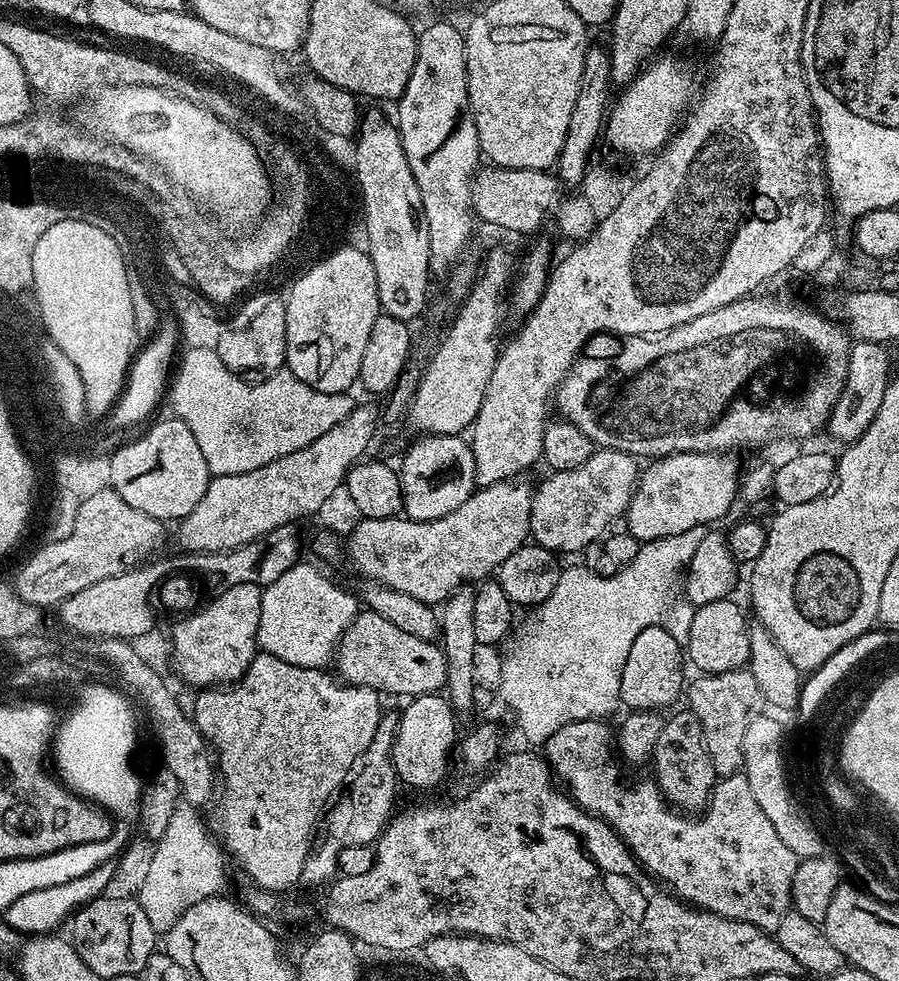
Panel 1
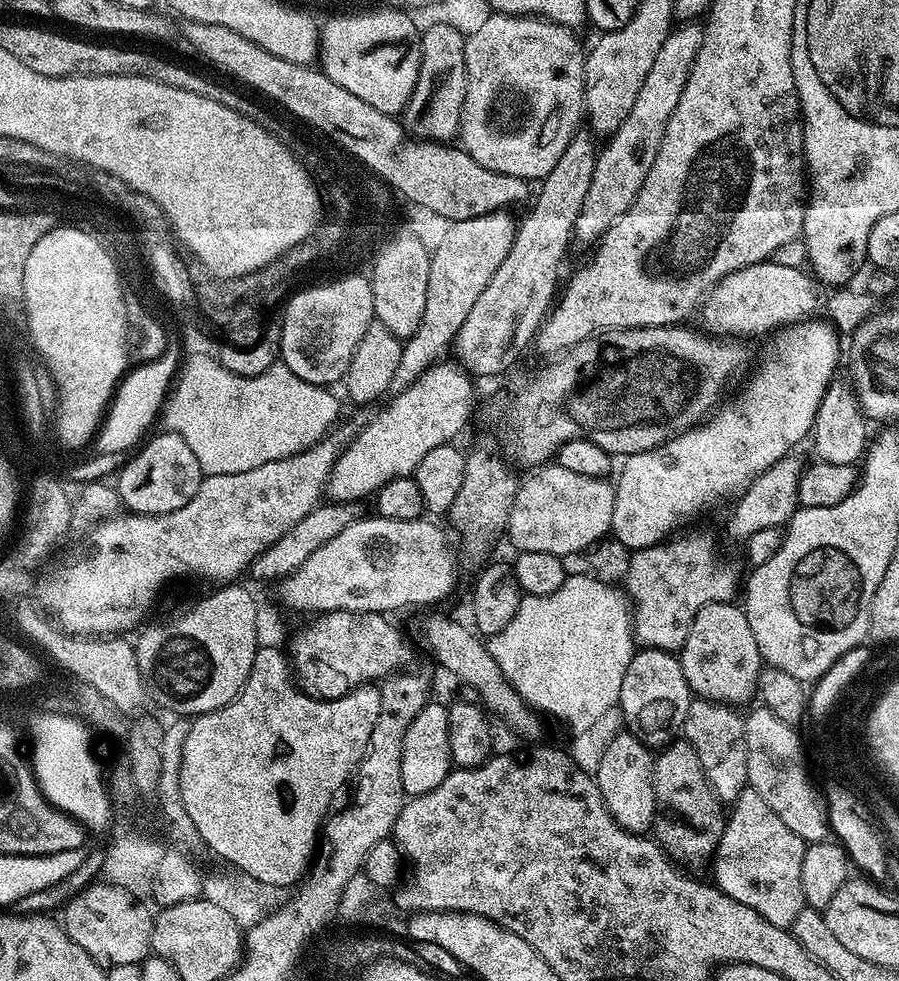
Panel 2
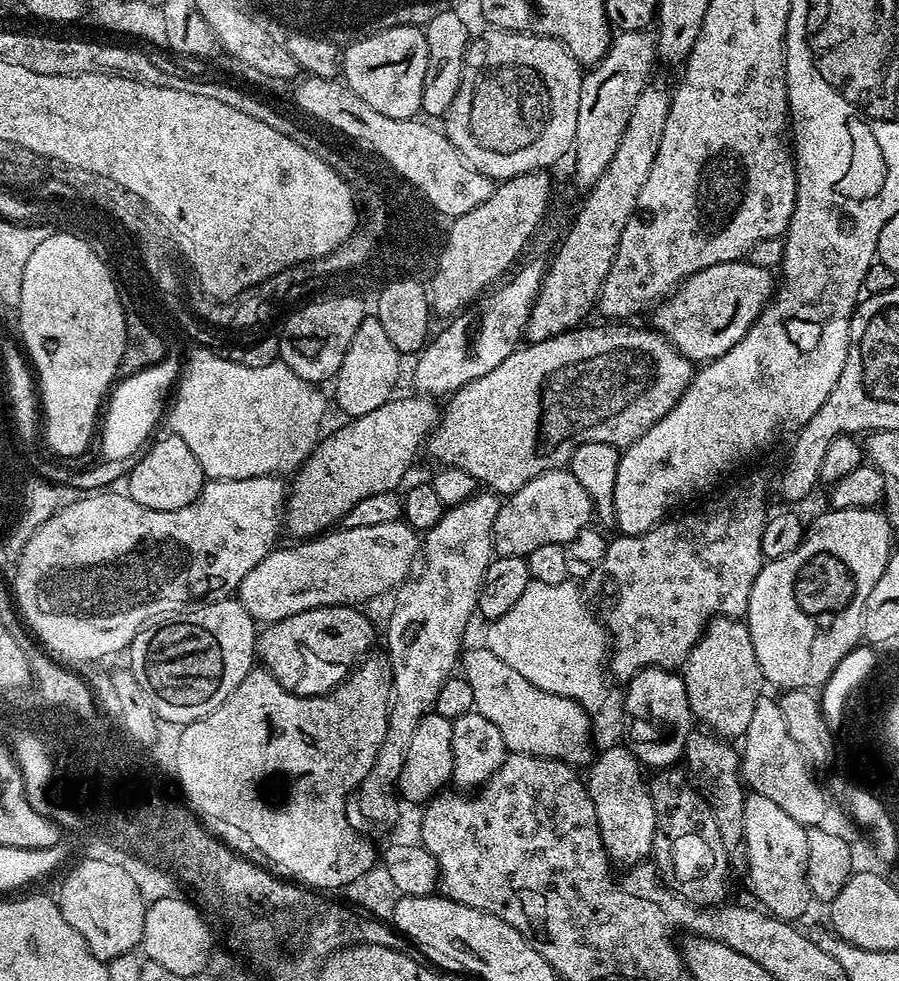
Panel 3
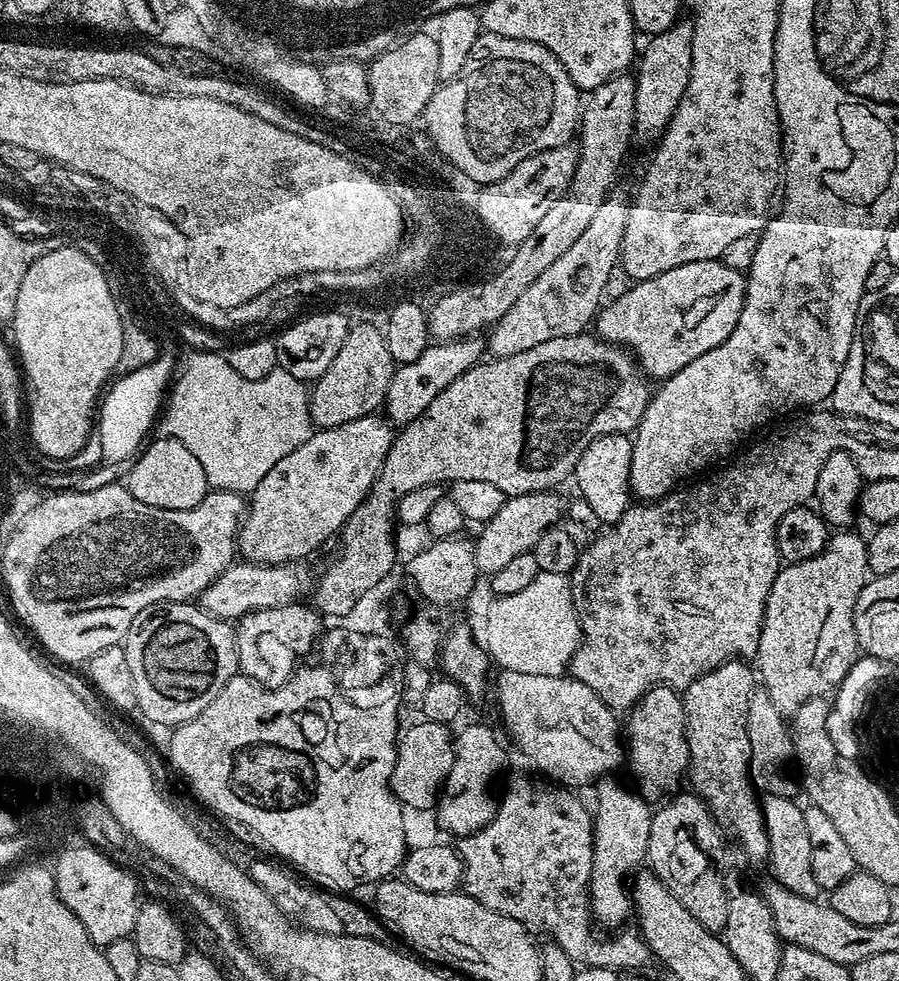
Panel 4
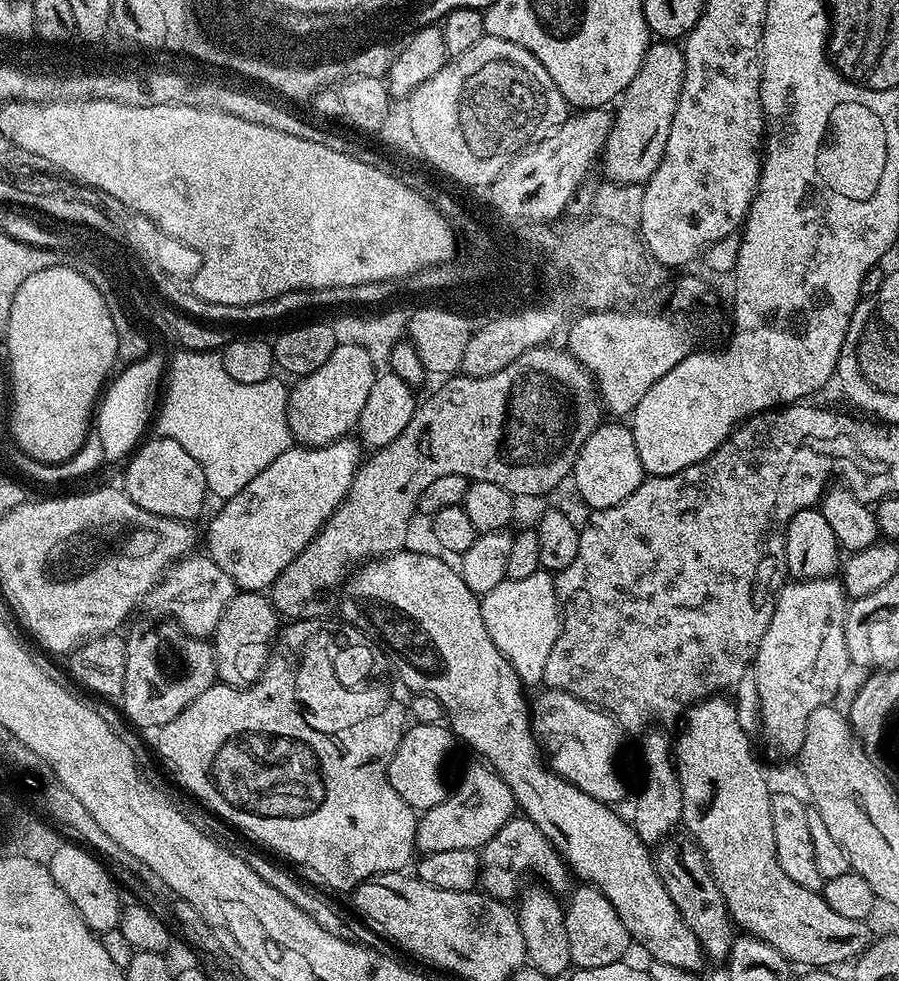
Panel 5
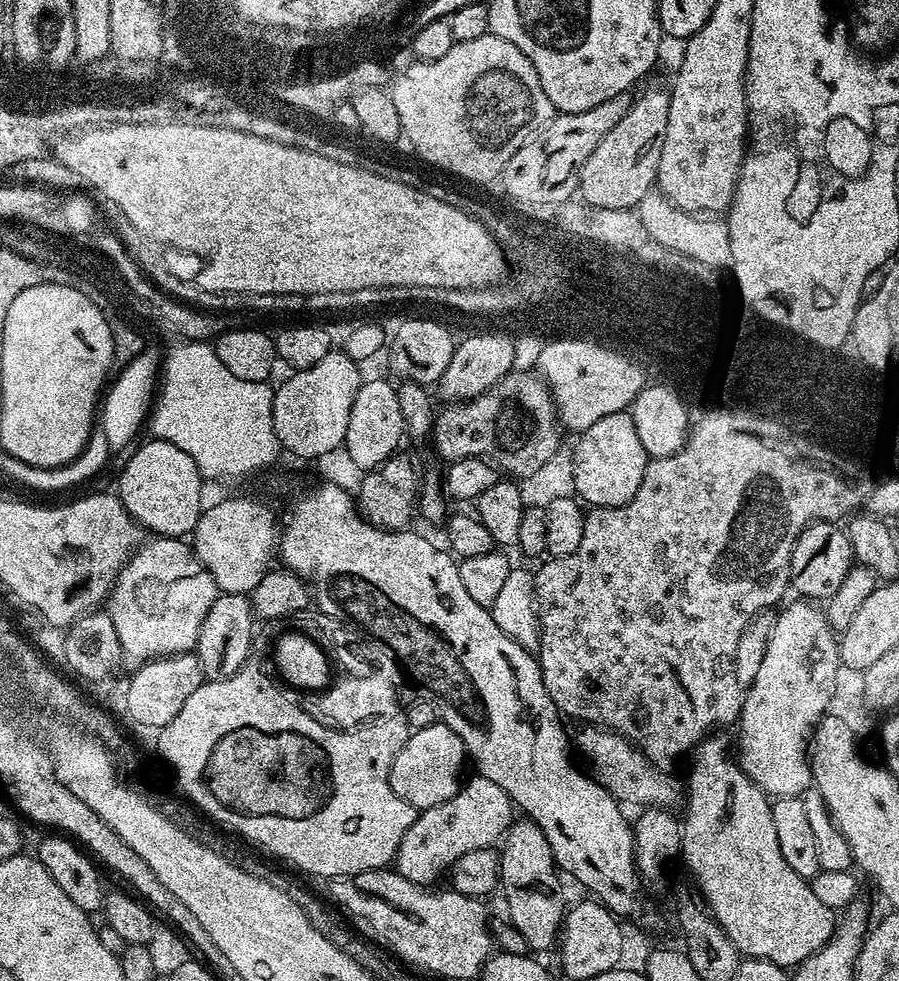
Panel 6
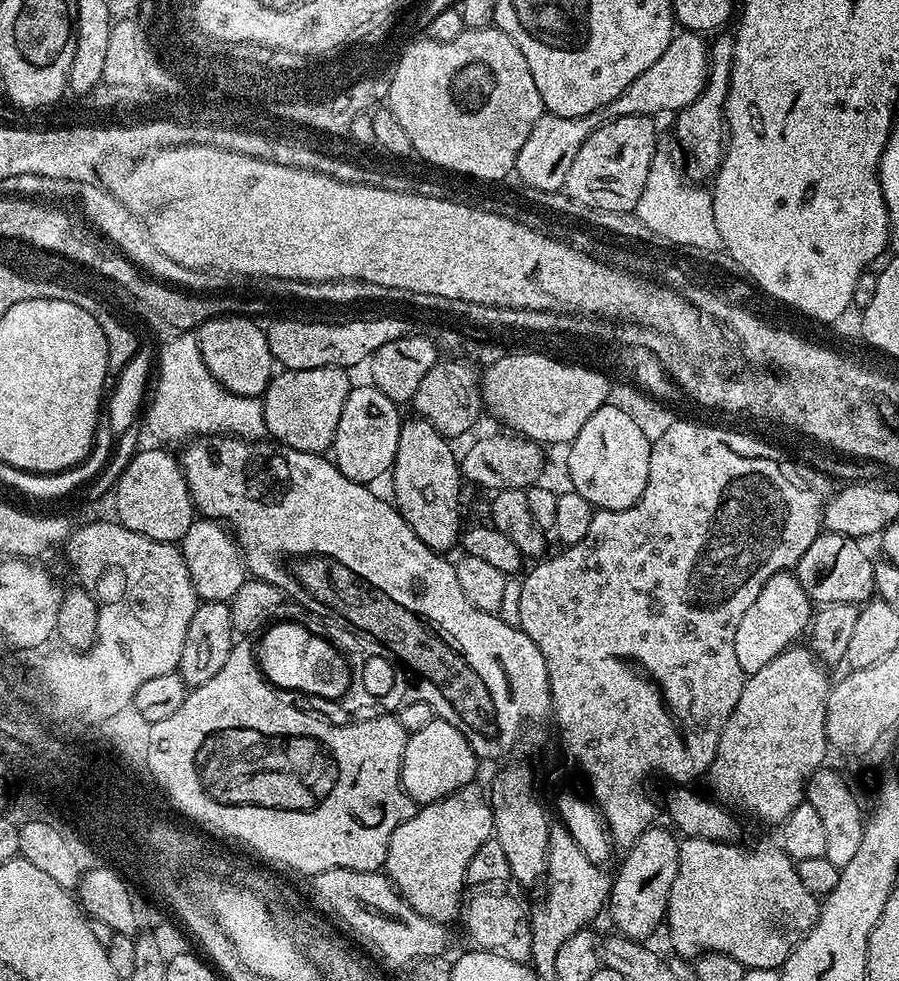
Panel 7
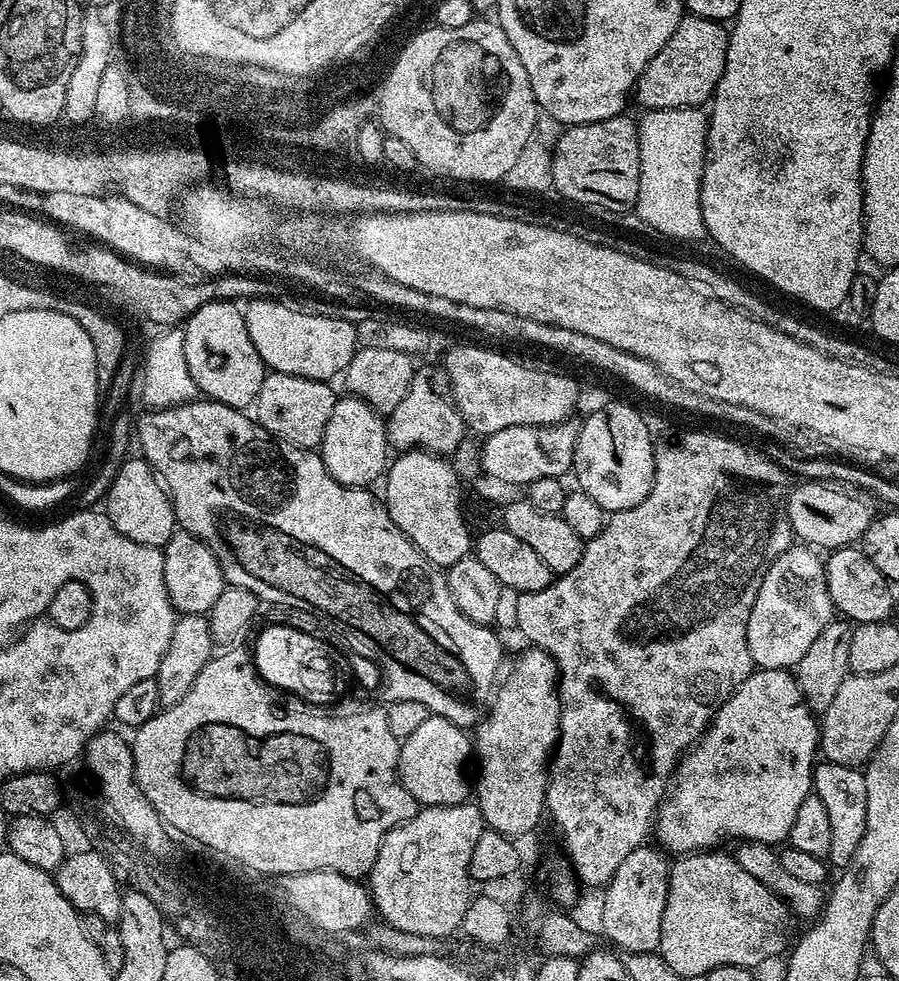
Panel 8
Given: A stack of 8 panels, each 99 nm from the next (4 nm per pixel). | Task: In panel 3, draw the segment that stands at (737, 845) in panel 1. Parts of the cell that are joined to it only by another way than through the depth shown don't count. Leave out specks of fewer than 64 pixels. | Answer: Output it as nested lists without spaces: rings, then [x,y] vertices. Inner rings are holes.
[[[749,791],[745,795],[746,814],[744,815],[744,846],[742,857],[748,863],[748,888],[756,895],[755,903],[763,911],[778,917],[779,920],[789,922],[799,921],[799,916],[814,904],[812,891],[808,885],[808,875],[806,874],[806,834],[808,829],[804,825],[794,822],[786,810],[782,810],[778,805],[766,798],[766,794],[758,794]]]

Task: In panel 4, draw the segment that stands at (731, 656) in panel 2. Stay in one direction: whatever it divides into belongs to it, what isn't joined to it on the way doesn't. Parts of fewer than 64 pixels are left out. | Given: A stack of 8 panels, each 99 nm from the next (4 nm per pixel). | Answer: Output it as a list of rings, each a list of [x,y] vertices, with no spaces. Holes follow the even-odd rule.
[[[740,658],[727,660],[683,689],[689,763],[686,780],[692,783],[691,791],[704,801],[717,825],[729,837],[737,836],[744,843],[745,858],[763,865],[768,859],[768,835],[761,797],[756,797],[748,777],[752,751],[746,730],[746,710],[758,680],[753,669],[751,672],[744,664]]]

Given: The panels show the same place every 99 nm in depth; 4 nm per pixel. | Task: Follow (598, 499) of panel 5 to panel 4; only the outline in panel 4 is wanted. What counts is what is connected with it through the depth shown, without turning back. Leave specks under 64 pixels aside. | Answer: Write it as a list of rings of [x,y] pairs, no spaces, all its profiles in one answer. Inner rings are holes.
[[[606,434],[602,438],[594,438],[576,463],[574,481],[576,488],[580,491],[580,496],[584,499],[584,504],[601,520],[601,525],[617,524],[622,518],[622,514],[630,506],[630,497],[632,496],[632,487],[630,486],[630,462],[632,461],[632,441],[633,437],[628,434]]]

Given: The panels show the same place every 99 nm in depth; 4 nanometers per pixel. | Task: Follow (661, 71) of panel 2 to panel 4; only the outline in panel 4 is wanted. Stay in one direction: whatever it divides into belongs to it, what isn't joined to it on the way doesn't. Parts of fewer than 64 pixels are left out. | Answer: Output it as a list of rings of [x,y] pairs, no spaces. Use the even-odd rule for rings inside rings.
[[[610,194],[605,198],[587,229],[571,244],[570,250],[566,250],[566,254],[562,254],[562,258],[553,262],[541,276],[534,278],[530,287],[518,297],[518,302],[502,314],[497,324],[491,325],[489,336],[486,336],[486,348],[493,357],[522,354],[522,350],[550,342],[550,338],[581,335],[587,329],[584,327],[595,321],[605,299],[608,279],[620,264],[620,243],[624,241],[630,207],[627,199],[616,195]]]

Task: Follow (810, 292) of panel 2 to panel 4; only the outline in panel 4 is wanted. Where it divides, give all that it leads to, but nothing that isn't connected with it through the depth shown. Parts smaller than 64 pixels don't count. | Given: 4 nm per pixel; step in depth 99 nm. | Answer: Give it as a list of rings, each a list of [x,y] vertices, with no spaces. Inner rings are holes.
[[[723,259],[674,266],[674,270],[666,270],[666,274],[635,281],[628,286],[632,288],[626,289],[617,300],[609,299],[594,321],[595,335],[609,344],[619,344],[621,348],[629,349],[645,377],[663,382],[682,370],[682,366],[690,366],[694,358],[702,358],[706,350],[714,350],[714,346],[722,346],[722,342],[730,338],[734,326],[738,326],[738,314],[742,314],[745,283],[745,273],[734,270]]]

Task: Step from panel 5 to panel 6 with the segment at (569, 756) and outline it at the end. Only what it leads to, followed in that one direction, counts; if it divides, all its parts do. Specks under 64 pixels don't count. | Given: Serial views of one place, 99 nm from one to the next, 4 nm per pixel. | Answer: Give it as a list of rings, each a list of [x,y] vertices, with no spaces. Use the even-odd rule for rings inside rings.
[[[584,726],[574,736],[574,744],[580,747],[582,755],[588,759],[587,767],[591,775],[621,805],[640,804],[644,808],[667,808],[676,810],[685,803],[686,788],[676,776],[668,772],[659,772],[657,765],[649,760],[631,740],[619,736],[603,726]]]

